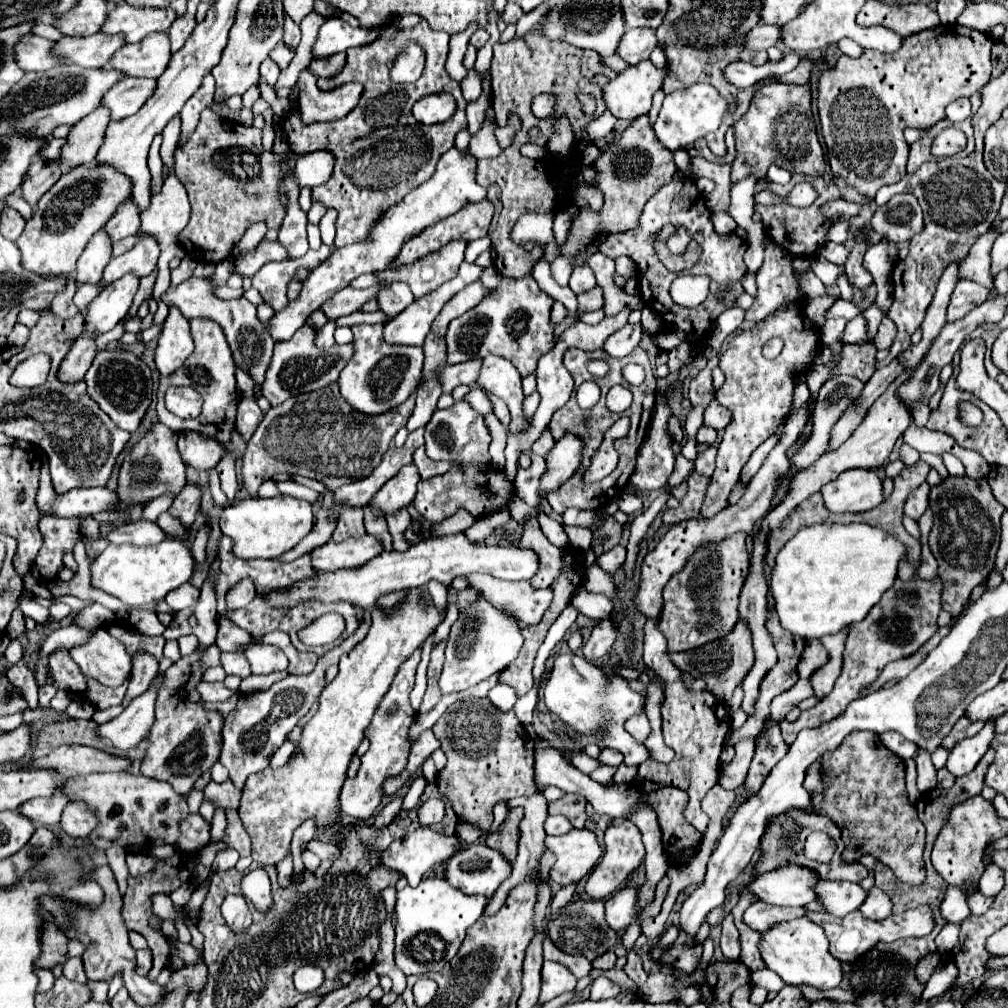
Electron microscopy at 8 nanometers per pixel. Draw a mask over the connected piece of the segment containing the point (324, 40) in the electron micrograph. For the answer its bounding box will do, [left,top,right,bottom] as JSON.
[314,17,380,57]

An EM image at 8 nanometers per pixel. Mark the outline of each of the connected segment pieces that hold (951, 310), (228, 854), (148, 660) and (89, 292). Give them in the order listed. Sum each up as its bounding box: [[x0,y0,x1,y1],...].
[[946,281,988,321],[214,849,240,871],[124,653,158,707],[74,285,100,311]]

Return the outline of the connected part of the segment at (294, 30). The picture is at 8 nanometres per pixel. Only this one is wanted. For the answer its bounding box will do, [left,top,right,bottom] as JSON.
[284,17,300,51]

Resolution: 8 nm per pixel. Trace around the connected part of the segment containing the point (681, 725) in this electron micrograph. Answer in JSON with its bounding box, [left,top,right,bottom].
[634,619,730,837]

